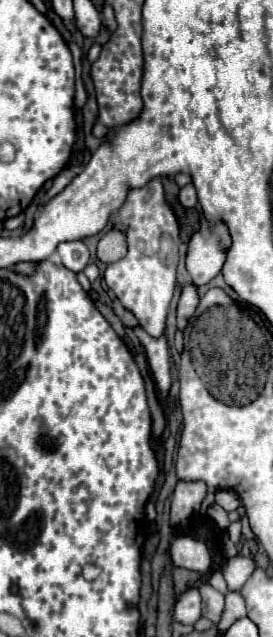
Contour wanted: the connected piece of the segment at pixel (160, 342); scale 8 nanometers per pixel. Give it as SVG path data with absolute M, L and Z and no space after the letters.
M136 327L134 333L138 335L138 339L142 341L144 349L146 349L146 355L148 355L148 365L152 369L152 375L154 375L154 381L158 385L158 391L162 397L168 395L170 391L170 351L168 351L168 343L166 343L166 337L160 335L160 337L150 337L144 329Z

